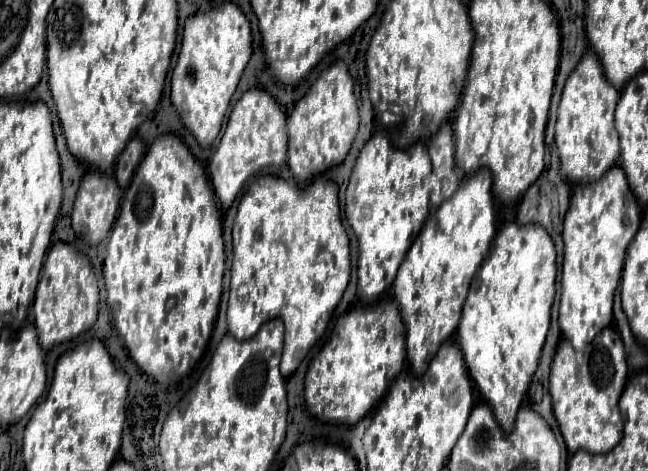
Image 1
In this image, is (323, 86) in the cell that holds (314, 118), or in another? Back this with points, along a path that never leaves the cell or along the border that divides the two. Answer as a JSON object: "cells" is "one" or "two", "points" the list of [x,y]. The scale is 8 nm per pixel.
{"cells":"one","points":[[326,116],[329,104]]}

